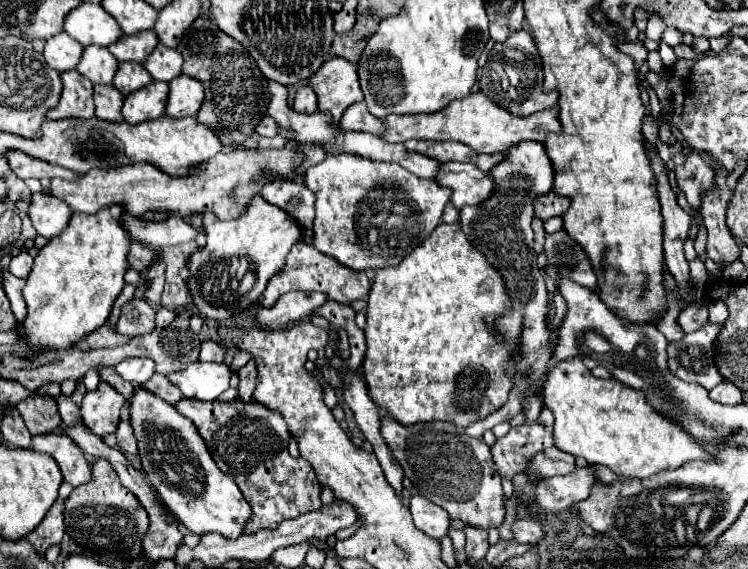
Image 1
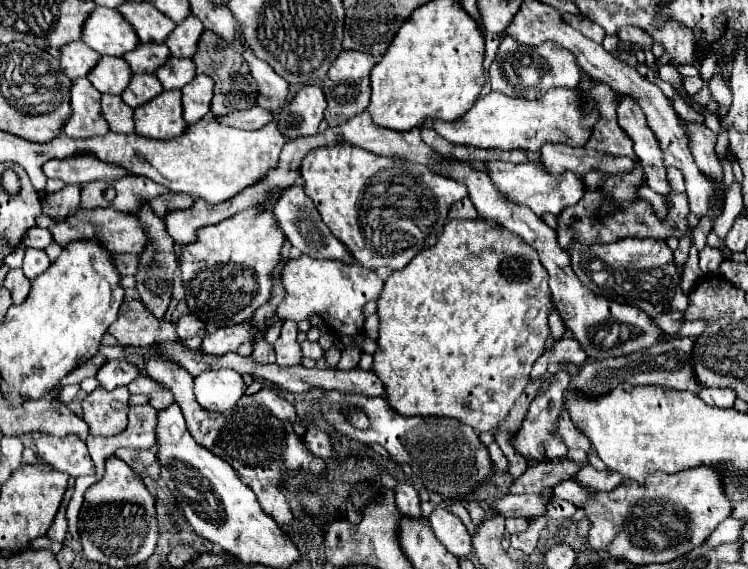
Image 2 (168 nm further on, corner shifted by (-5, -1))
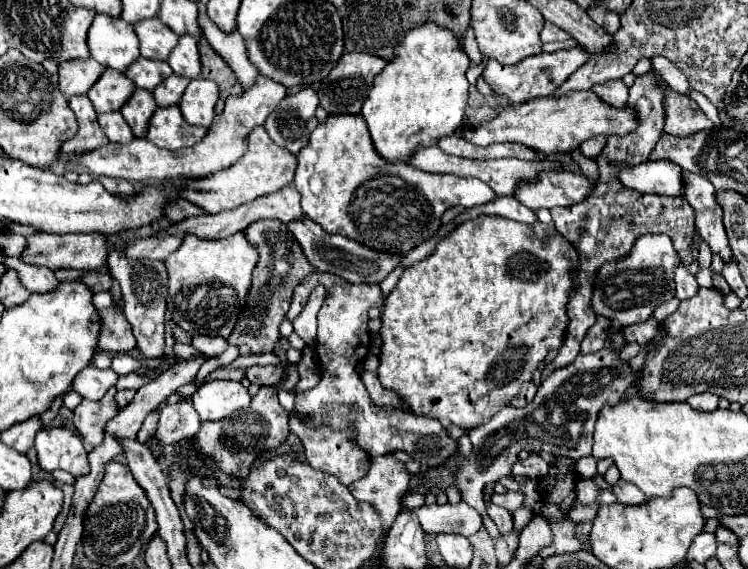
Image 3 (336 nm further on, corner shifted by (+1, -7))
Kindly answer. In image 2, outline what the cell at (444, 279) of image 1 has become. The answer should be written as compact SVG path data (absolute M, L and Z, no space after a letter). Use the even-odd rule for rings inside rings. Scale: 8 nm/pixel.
M452 219L446 223L446 229L442 231L440 239L436 245L424 249L406 265L402 271L394 271L388 281L384 283L384 291L378 299L378 317L380 317L380 335L378 335L378 349L374 353L374 365L372 371L380 377L386 389L386 401L392 405L394 411L398 411L404 417L414 417L414 415L438 415L438 417L452 417L458 419L466 425L470 425L476 433L482 431L496 431L498 423L504 421L508 415L510 407L514 401L520 397L524 387L528 385L528 375L532 369L532 363L542 355L544 351L544 341L550 333L548 329L548 313L554 307L550 299L550 289L548 289L548 273L542 267L538 253L526 245L516 233L508 229L500 229L494 223L488 223L486 219Z

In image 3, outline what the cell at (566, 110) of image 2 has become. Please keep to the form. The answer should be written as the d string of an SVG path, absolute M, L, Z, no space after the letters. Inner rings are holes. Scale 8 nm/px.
M570 91L562 97L544 97L534 99L524 105L512 107L512 109L492 109L492 107L480 107L472 115L474 129L462 131L462 137L474 145L492 145L492 143L524 143L540 153L570 153L580 147L582 141L596 137L596 135L618 135L626 137L638 127L638 115L632 111L632 107L612 107L604 103L596 93L592 91Z

